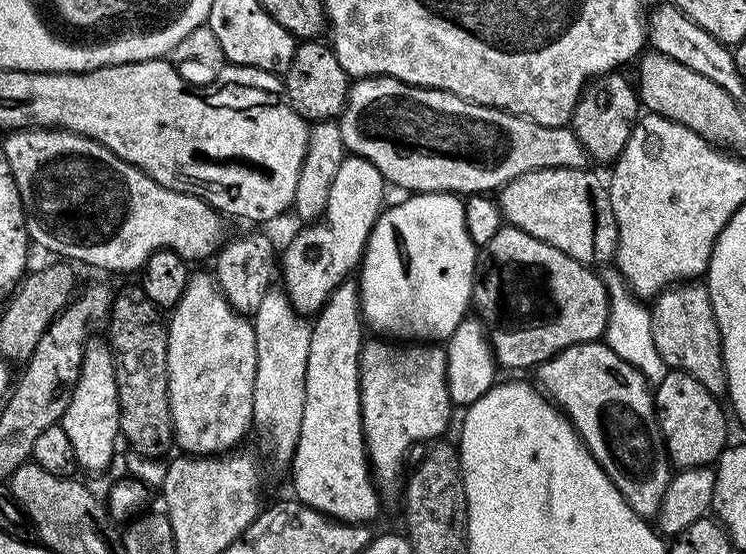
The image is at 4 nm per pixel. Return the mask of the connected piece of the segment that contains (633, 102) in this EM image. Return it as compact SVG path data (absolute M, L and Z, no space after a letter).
M617 70L607 72L605 76L598 76L596 79L588 81L588 85L584 87L584 93L578 98L576 109L572 112L570 121L572 133L578 138L578 142L582 142L584 151L595 163L597 160L598 163L605 164L605 166L611 165L622 154L637 120L642 115L642 105L640 97L637 95L637 89L634 87L633 81L631 79L628 81L623 76L624 74L623 71Z

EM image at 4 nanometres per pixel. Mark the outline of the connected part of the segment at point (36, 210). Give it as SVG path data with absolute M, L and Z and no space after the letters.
M58 128L12 130L5 136L8 137L2 144L2 151L6 154L6 162L10 162L18 186L29 241L36 243L37 240L46 251L57 252L60 255L57 257L72 262L81 260L92 268L105 268L108 272L136 274L143 269L150 254L163 248L174 250L186 261L195 262L207 256L208 259L215 257L225 239L225 221L206 201L154 182L141 168L118 158L97 140Z

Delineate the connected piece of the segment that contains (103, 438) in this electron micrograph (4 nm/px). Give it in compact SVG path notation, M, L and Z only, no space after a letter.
M92 342L84 349L78 382L59 425L70 437L77 465L81 469L85 468L88 474L103 473L118 452L116 440L118 444L121 439L116 362L112 359L112 350L107 343Z

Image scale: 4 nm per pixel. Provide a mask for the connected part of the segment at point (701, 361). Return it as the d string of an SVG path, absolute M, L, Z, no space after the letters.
M680 282L669 286L655 297L651 310L654 346L658 346L662 362L666 362L670 370L698 378L710 394L723 397L728 390L724 351L707 287L700 282Z

